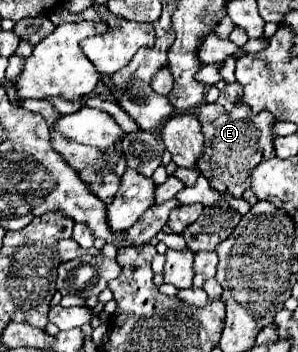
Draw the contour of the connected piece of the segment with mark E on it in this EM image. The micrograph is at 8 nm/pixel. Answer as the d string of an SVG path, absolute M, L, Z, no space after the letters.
M237 83L226 84L221 89L217 103L203 103L197 111L197 117L205 135L205 153L197 161L197 171L209 181L213 189L225 195L241 197L251 185L253 169L263 161L271 159L273 153L273 125L275 117L269 111L253 113L242 101L243 88Z

